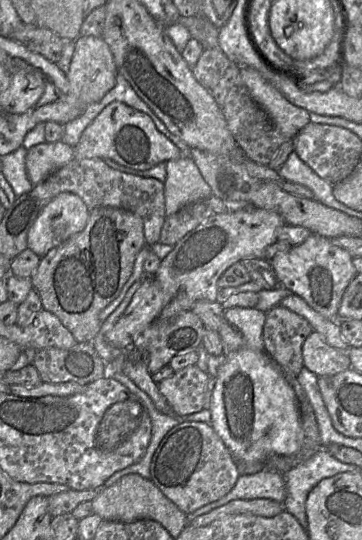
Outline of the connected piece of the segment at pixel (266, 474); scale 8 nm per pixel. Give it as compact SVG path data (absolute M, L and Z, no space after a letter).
M261 470L251 475L240 475L234 487L225 496L187 514L187 523L233 500L263 498L283 503L286 498L286 485L283 476L283 474L271 470Z

